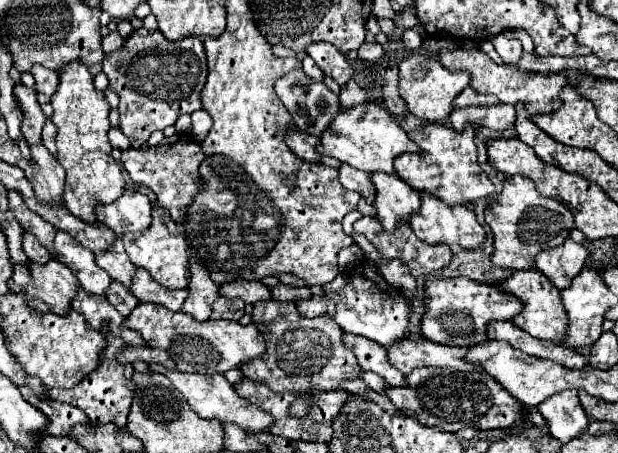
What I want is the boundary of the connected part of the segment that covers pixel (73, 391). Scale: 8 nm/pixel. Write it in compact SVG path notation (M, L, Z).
M103 324L103 334L105 334L105 352L99 360L99 366L85 376L77 386L63 390L63 388L51 388L49 390L49 398L55 402L67 402L71 406L77 406L81 410L85 410L87 418L91 424L101 426L107 422L113 422L119 428L125 428L127 424L127 414L129 414L129 406L133 400L133 380L125 376L125 366L119 364L119 360L115 358L117 352L121 352L125 348L125 342L121 336L115 336L107 330L107 324Z

